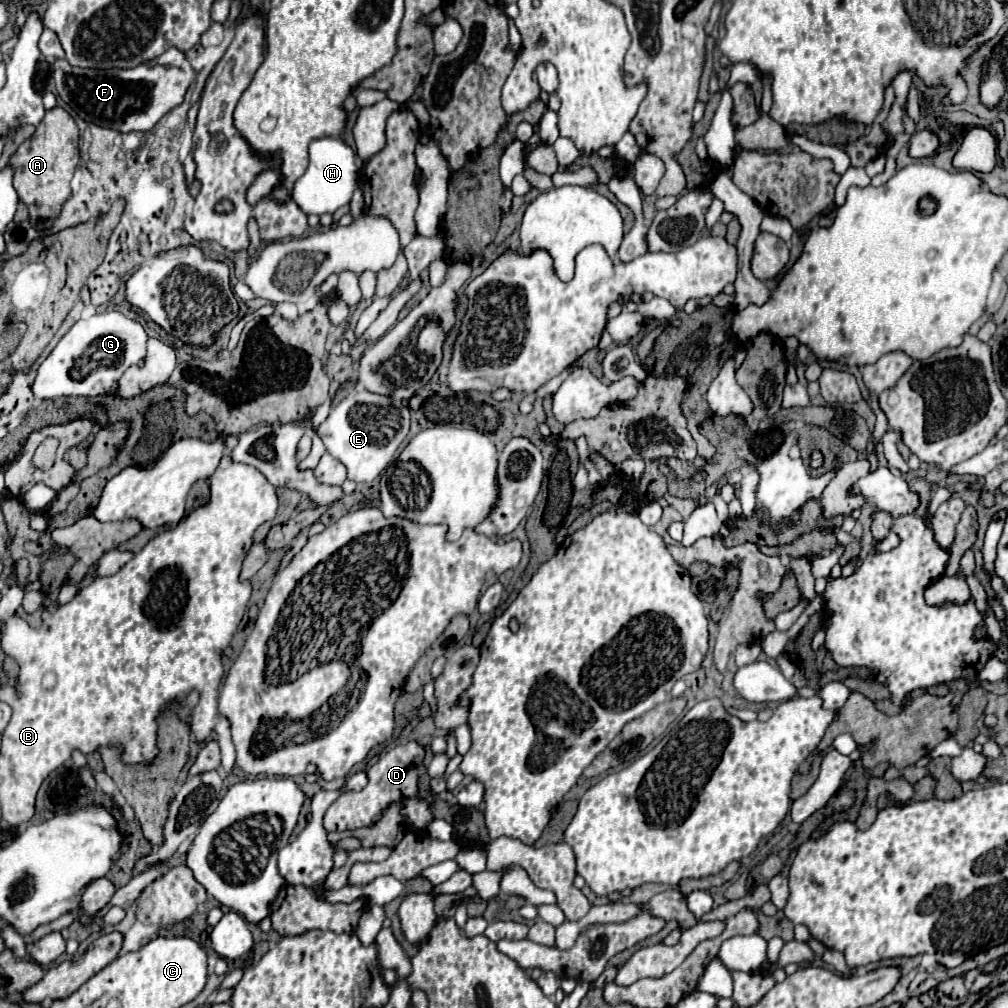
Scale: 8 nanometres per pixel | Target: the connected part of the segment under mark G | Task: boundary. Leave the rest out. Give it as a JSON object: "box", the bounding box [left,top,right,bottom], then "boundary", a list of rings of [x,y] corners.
{"box":[32,311,148,399],"boundary":[[[110,311],[110,313],[96,313],[88,319],[80,319],[38,367],[36,379],[32,383],[32,393],[38,399],[54,399],[70,395],[98,397],[114,393],[122,373],[130,365],[144,359],[146,341],[148,341],[146,329],[138,321],[126,317],[124,313]]]}

